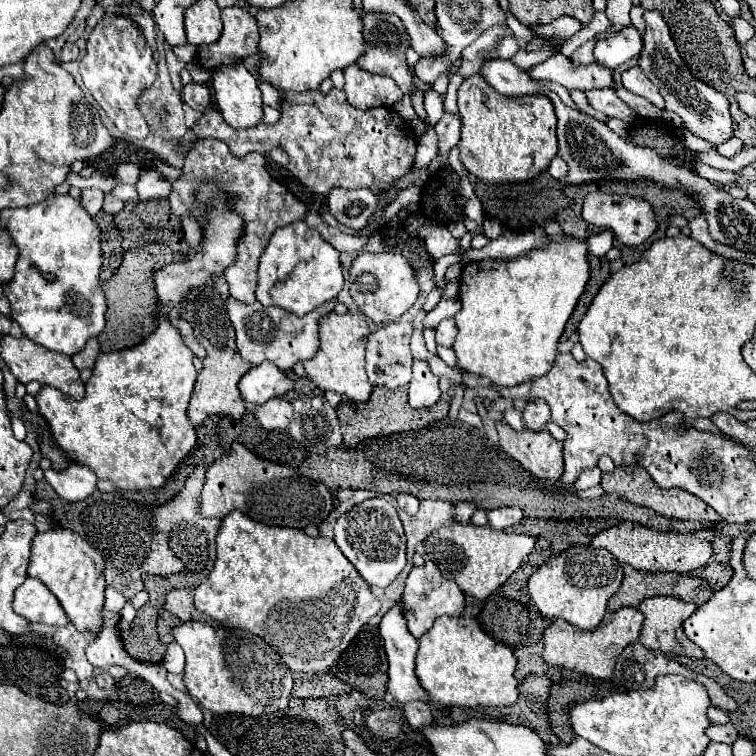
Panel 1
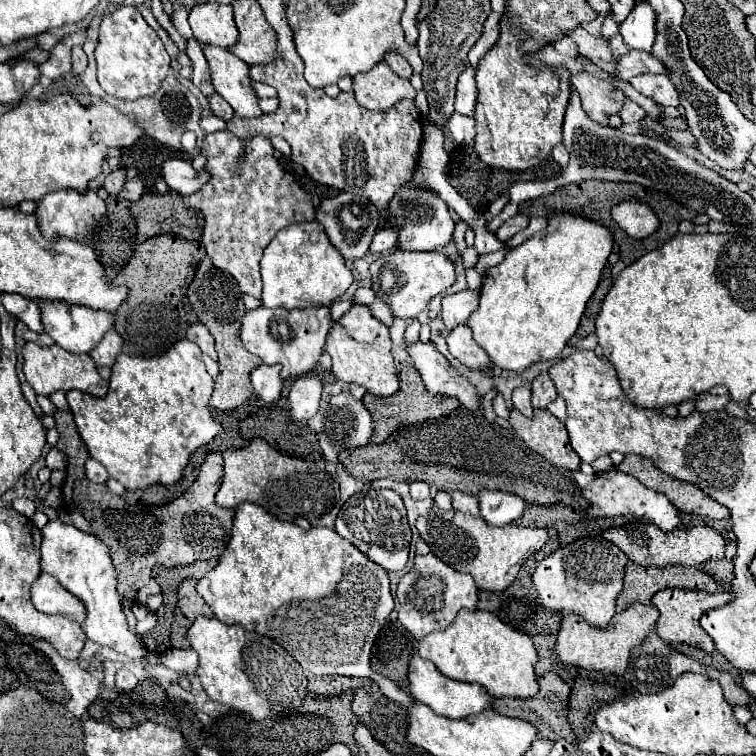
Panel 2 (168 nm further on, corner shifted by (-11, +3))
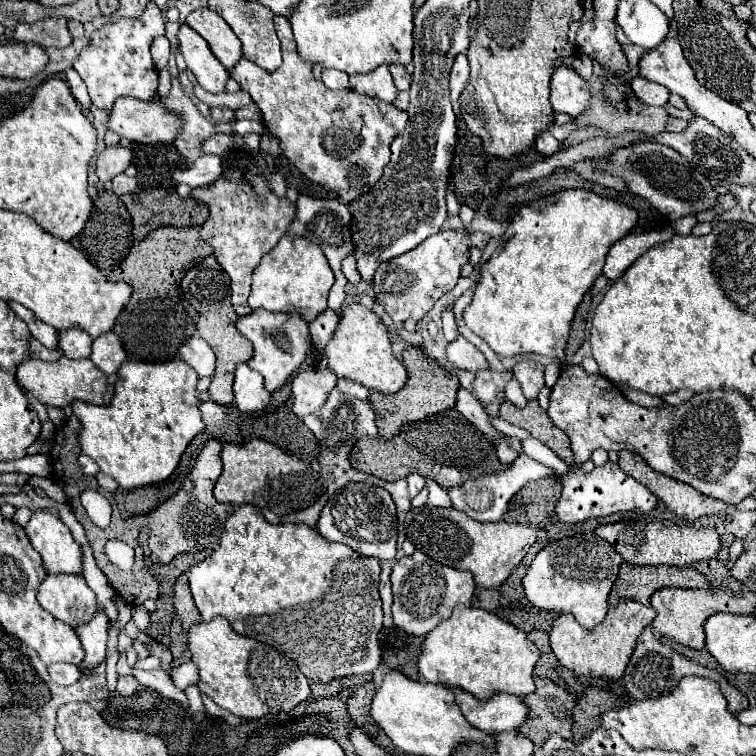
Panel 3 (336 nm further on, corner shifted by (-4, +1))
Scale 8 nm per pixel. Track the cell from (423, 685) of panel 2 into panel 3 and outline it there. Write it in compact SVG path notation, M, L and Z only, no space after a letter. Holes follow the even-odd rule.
M450 689L456 697L456 705L460 707L468 723L488 733L514 731L528 717L528 707L514 695L494 693L490 699L478 699L472 693L466 693L464 689Z

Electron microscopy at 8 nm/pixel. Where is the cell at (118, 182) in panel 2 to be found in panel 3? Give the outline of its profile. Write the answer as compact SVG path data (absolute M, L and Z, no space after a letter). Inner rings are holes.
M108 147L104 149L96 159L96 175L100 181L110 181L118 173L124 173L124 169L132 161L132 151L124 147Z

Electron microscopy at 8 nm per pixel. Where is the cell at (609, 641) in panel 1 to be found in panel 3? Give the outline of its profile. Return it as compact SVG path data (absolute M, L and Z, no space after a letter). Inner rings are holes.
M632 599L620 601L616 607L622 607L622 609L616 613L608 611L606 619L594 629L584 629L572 615L560 615L554 621L552 631L550 631L550 645L552 645L552 651L558 659L558 663L574 673L580 673L580 675L594 675L594 677L604 675L604 677L618 679L626 669L626 663L636 647L638 635L656 617L656 609L654 611L630 611L630 607L634 607L630 601ZM610 615L612 615L612 619L610 619ZM614 619L616 619L616 625L612 627Z

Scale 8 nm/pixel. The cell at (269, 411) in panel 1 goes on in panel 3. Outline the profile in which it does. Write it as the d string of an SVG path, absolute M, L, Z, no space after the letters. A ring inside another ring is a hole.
M300 371L290 385L292 397L294 397L294 415L304 417L314 411L318 411L332 387L336 385L336 377L326 371Z

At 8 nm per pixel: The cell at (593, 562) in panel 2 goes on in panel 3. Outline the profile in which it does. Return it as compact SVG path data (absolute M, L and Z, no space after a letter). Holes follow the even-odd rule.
M594 531L578 533L566 537L566 541L556 541L556 545L544 545L544 553L534 553L522 580L524 593L537 609L572 613L582 627L594 629L608 613L608 593L618 577L620 563L622 557L608 541L596 537Z

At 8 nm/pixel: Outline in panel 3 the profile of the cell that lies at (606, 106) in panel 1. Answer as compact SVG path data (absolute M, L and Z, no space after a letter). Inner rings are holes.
M558 67L550 81L550 101L556 113L568 113L572 117L582 115L590 107L592 91L586 79L582 79L570 67Z

